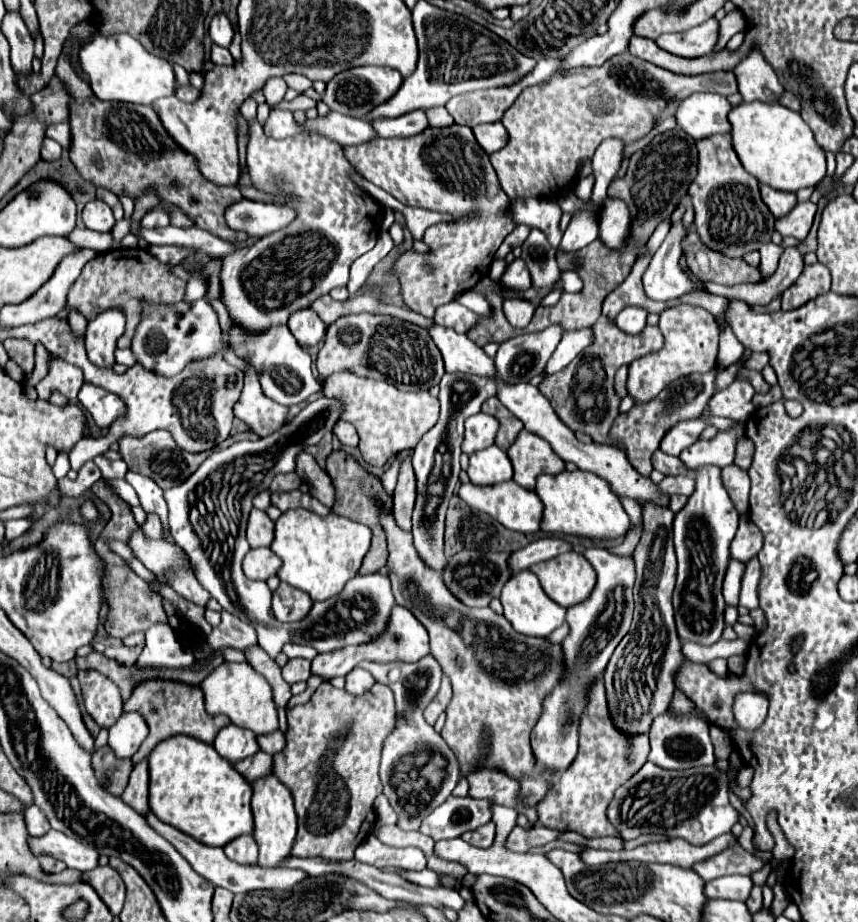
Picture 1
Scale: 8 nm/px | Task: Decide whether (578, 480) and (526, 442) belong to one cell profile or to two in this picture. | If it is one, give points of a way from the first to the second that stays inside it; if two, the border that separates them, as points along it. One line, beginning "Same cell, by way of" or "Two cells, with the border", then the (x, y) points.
Two cells, with the border (534, 490), (536, 480), (539, 475), (558, 475), (559, 473), (566, 471)

